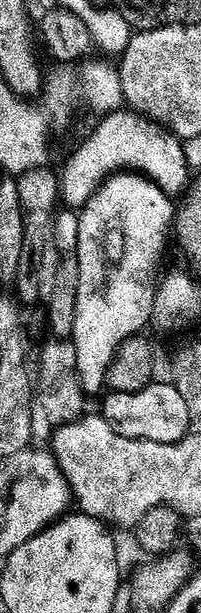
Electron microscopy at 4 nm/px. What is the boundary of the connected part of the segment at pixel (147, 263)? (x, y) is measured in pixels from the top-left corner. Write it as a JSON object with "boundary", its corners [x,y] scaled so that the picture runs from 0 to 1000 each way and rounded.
{"boundary":[[[672,282],[547,285],[398,344],[378,408],[393,475],[378,485],[358,558],[378,566],[393,622],[433,646],[512,643],[527,631],[527,608],[607,558],[731,538],[776,463],[796,455],[786,434],[801,432],[806,414],[826,409],[826,383],[836,390],[871,349],[876,338],[851,323],[721,285]]]}

